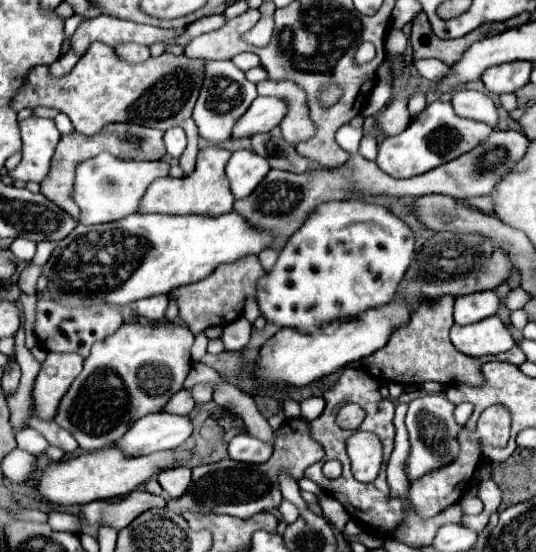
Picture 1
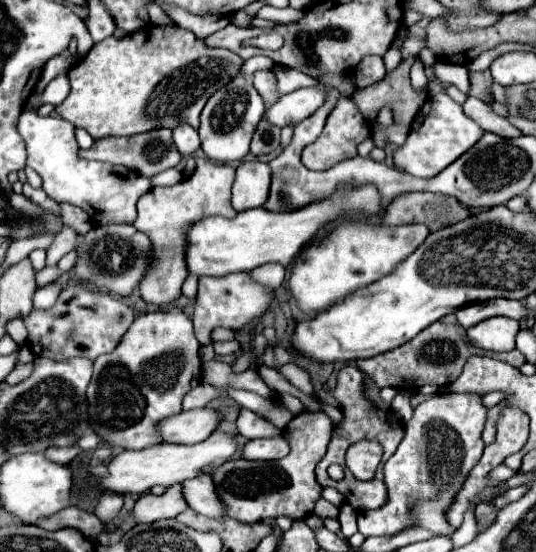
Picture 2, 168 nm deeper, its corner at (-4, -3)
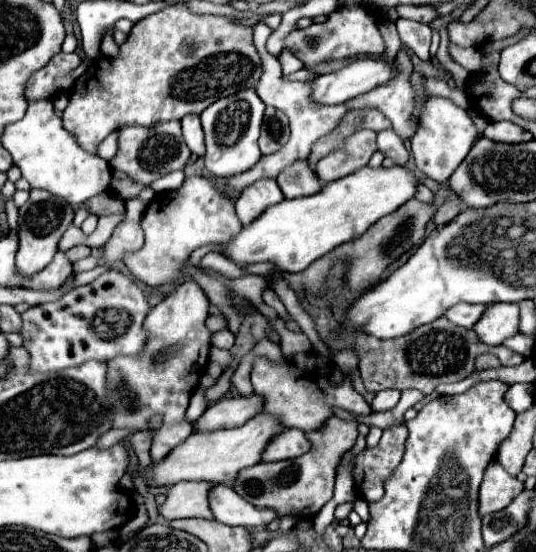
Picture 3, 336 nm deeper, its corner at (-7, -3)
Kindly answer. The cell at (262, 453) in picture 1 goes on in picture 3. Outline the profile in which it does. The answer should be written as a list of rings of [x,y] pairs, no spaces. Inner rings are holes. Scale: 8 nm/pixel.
[[[286,429],[278,437],[274,437],[266,451],[262,453],[262,461],[286,461],[286,459],[296,459],[304,453],[308,453],[308,447],[312,443],[308,441],[306,433],[300,429]]]

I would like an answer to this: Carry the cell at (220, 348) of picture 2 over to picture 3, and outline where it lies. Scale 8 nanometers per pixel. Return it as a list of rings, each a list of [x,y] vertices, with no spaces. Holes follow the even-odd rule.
[[[222,329],[222,331],[216,331],[216,335],[212,337],[212,345],[218,349],[232,349],[234,339],[236,337],[228,329]]]

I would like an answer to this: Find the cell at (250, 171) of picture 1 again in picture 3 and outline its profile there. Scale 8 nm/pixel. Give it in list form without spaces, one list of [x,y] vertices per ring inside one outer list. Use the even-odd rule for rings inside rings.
[[[262,179],[240,193],[240,197],[236,199],[236,213],[242,225],[250,225],[256,217],[260,217],[260,213],[264,213],[268,205],[276,205],[282,199],[284,195],[278,183],[272,179]]]

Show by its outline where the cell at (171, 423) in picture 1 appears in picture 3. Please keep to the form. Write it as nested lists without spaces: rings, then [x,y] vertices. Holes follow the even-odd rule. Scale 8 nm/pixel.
[[[250,395],[250,397],[226,397],[212,403],[206,413],[196,421],[198,431],[216,431],[216,429],[230,429],[240,427],[248,419],[256,417],[262,411],[264,397]]]

